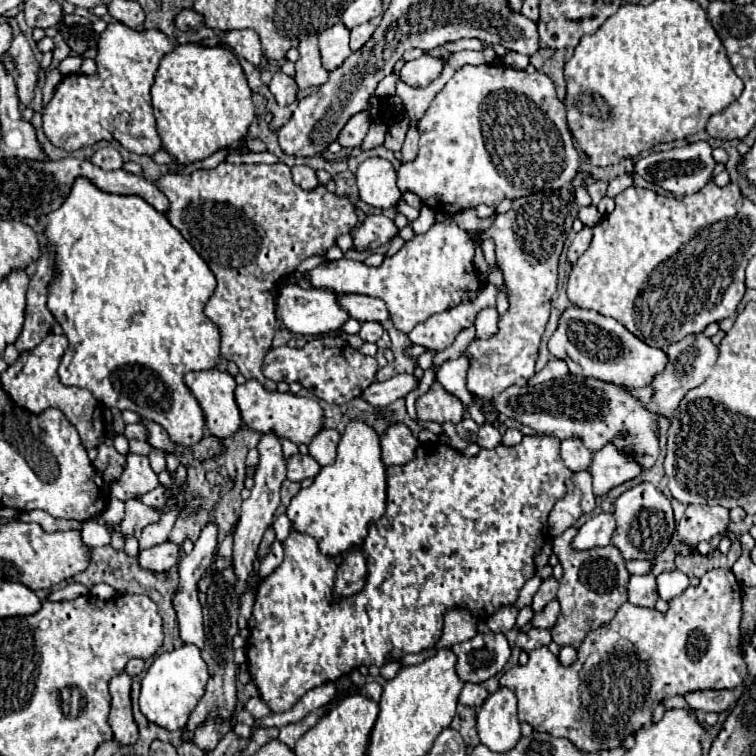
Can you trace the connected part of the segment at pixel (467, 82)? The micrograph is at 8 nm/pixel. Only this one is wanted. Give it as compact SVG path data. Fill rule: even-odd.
M495 64L459 68L455 72L455 76L445 84L445 88L435 96L435 100L427 108L425 116L419 120L419 134L421 134L419 136L419 154L417 154L417 158L413 162L401 164L401 168L397 172L397 188L403 194L405 192L417 194L431 210L445 212L449 216L453 216L453 214L457 214L457 212L461 212L465 208L475 208L479 204L487 204L487 206L495 208L503 198L515 200L515 198L521 198L521 196L535 194L539 190L559 190L559 188L563 188L565 184L569 184L575 178L575 174L579 172L579 164L581 164L581 158L579 158L579 154L577 154L577 150L573 146L573 138L571 138L571 132L567 128L567 122L565 122L565 106L557 98L551 78L547 78L541 72L527 74L527 72L521 72L521 70L513 70L513 68L507 68L507 66L495 66Z

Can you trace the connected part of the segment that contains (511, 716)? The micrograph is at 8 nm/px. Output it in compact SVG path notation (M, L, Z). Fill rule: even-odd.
M501 686L483 702L477 710L477 734L481 744L493 752L507 752L519 742L521 730L513 690Z

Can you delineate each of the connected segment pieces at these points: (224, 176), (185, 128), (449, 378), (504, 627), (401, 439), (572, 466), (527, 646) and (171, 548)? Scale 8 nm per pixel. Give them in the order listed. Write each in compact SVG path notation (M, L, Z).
M221 162L211 170L195 170L193 174L167 174L157 180L157 186L169 198L171 208L167 212L169 222L183 234L183 238L197 250L197 254L209 264L217 278L217 288L205 304L205 316L219 326L221 332L221 356L235 362L239 372L247 380L259 380L265 390L275 392L277 384L263 376L261 360L271 350L275 320L275 298L279 290L279 278L291 274L297 264L309 256L323 254L335 244L339 234L351 232L357 224L355 208L347 196L331 194L325 186L305 192L291 180L291 170L285 164L229 164Z
M181 44L173 52L165 54L155 74L151 96L153 96L157 132L163 142L163 150L167 150L181 166L205 160L211 154L215 154L219 148L235 146L241 138L247 136L249 124L255 120L251 90L247 86L243 68L233 56L233 52L223 46L209 48L201 44Z
M455 358L455 360L447 360L445 364L441 364L441 368L439 368L439 372L437 372L437 380L441 382L441 386L447 390L447 392L451 392L451 394L455 394L455 396L459 396L461 400L465 400L465 404L467 404L467 408L469 408L469 412L471 412L471 418L479 424L479 426L483 426L485 422L487 422L487 418L485 418L485 414L483 412L479 412L477 410L477 406L473 404L473 400L471 400L471 394L467 392L467 388L465 388L465 370L467 370L467 358Z
M501 606L499 610L495 610L495 614L491 614L491 618L485 618L485 624L489 630L505 634L515 626L517 614L519 614L517 606Z
M395 422L381 436L383 462L387 466L407 464L415 456L417 446L419 446L419 440L411 434L409 426L405 422Z
M569 438L569 440L561 442L561 458L571 472L579 472L579 470L589 468L593 452L587 450L583 446L583 442L579 442L577 438Z
M531 628L529 632L519 632L519 638L517 638L517 646L521 646L521 650L525 652L531 652L539 646L547 646L551 642L551 630L547 628Z
M163 542L159 546L143 550L137 556L139 566L151 572L167 572L177 564L177 560L179 560L179 548L171 542Z

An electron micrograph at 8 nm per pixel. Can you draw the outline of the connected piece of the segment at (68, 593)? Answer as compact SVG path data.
M69 582L67 586L63 586L61 590L55 590L55 592L51 592L45 600L49 600L49 602L63 602L63 600L75 600L75 598L79 598L79 596L85 596L85 594L89 594L91 592L91 588L87 588L87 586L83 586L83 584L77 584L77 582Z

